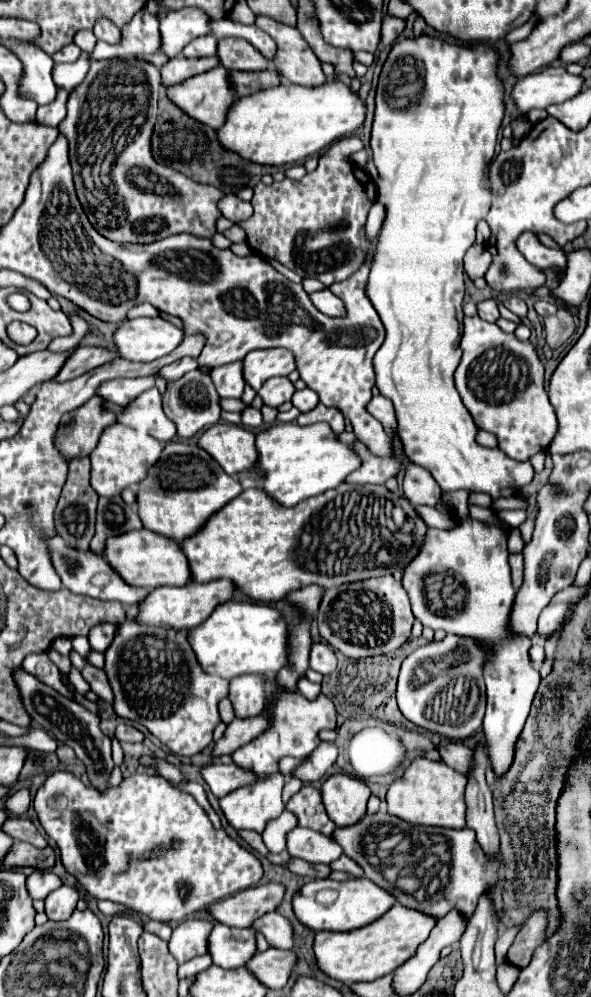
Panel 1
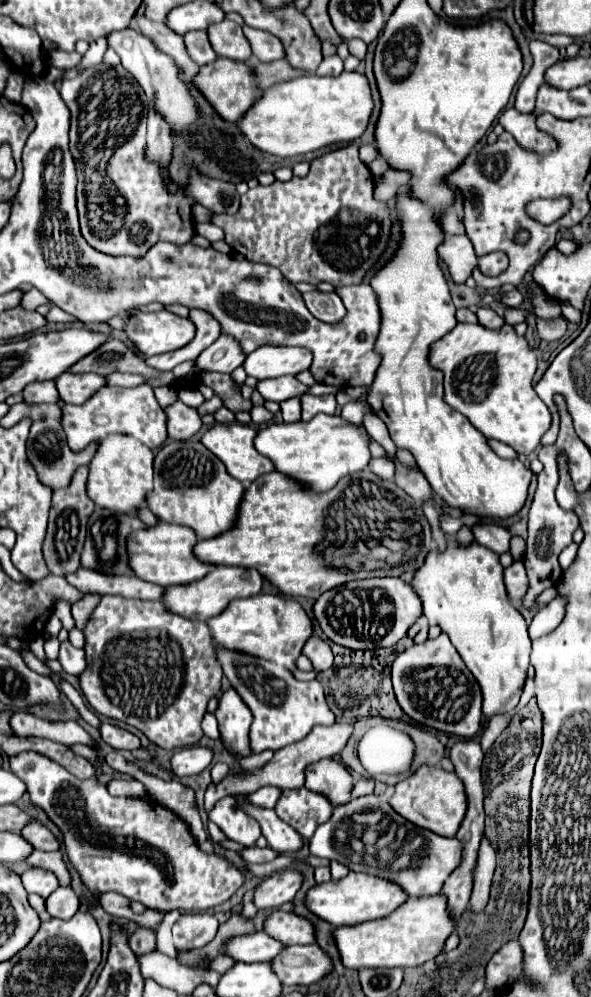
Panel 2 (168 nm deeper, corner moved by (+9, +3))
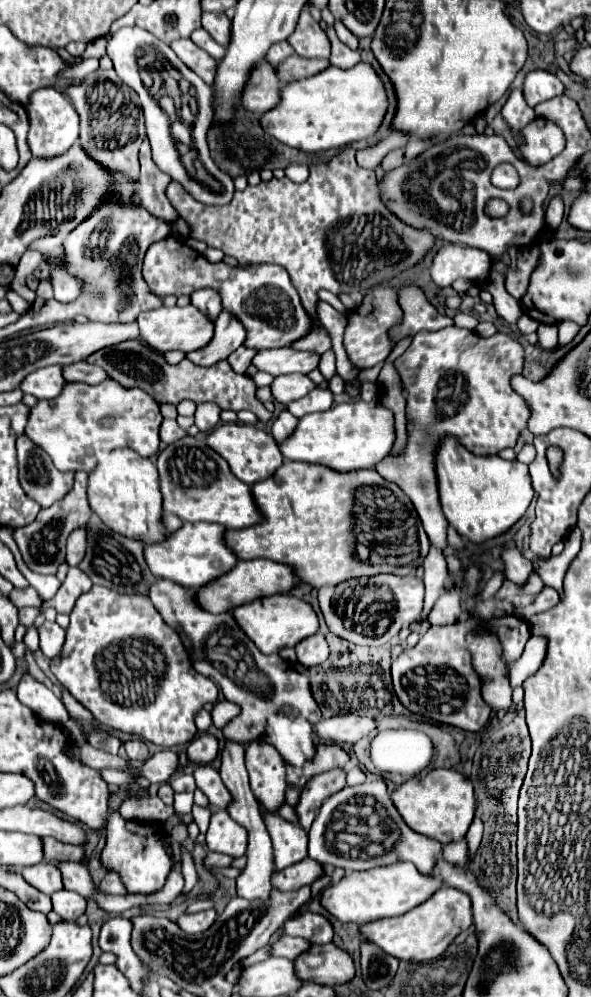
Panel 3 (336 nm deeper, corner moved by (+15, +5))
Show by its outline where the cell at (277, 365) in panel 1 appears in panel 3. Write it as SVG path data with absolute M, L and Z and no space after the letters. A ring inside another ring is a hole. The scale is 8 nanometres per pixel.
M295 348L259 350L253 358L253 366L271 376L293 374L293 372L309 374L313 368L317 368L317 364L319 356L315 352L299 352Z

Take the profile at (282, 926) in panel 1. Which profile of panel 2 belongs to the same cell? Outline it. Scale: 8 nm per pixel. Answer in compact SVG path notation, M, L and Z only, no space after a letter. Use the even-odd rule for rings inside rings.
M273 912L267 918L265 932L285 946L291 944L315 944L315 926L311 920L295 914L295 912Z

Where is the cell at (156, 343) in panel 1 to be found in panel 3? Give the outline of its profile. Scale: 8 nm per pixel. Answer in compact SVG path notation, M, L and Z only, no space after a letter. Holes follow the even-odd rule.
M173 306L173 308L157 308L149 312L141 312L137 316L137 324L141 330L141 340L151 346L157 352L167 352L167 350L181 350L181 352L191 352L199 350L213 338L213 322L209 322L195 306Z

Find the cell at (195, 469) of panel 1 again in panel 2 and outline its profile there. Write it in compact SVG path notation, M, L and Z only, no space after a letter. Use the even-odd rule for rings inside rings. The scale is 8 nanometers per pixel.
M199 436L183 442L167 440L155 456L155 488L147 494L147 506L151 508L151 512L155 512L155 516L159 516L161 522L189 526L197 532L199 538L213 538L217 534L223 534L235 526L239 504L245 492L245 486L225 470L225 464L201 444Z

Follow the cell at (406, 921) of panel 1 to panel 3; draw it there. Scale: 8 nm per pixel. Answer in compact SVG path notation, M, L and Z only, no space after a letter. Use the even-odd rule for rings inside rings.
M441 886L431 898L421 902L417 908L409 910L403 916L395 918L381 918L359 928L359 936L365 942L379 946L385 954L405 960L405 962L425 962L441 956L453 938L473 924L472 902L467 894L461 890Z

